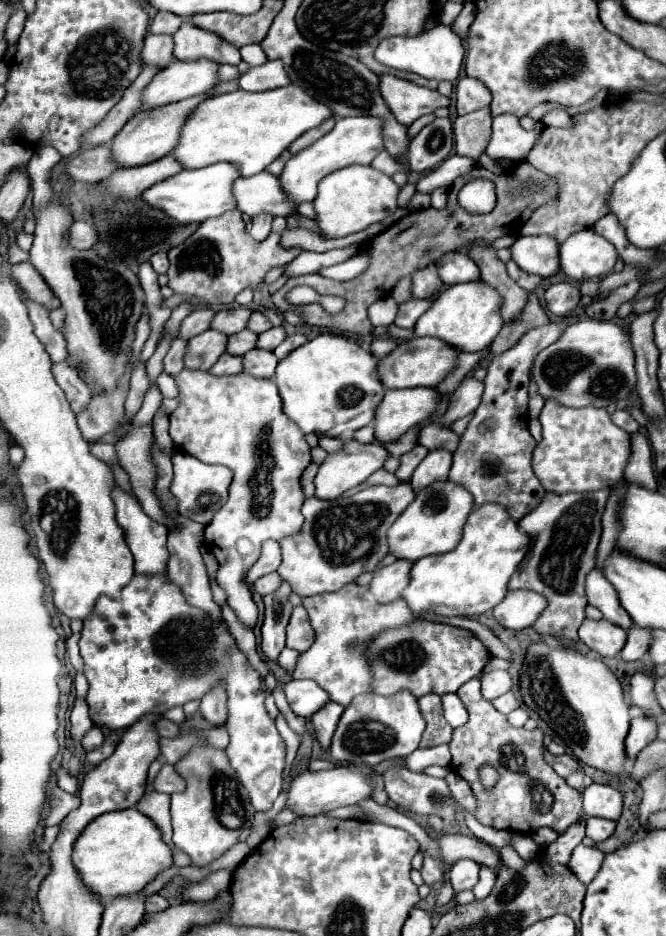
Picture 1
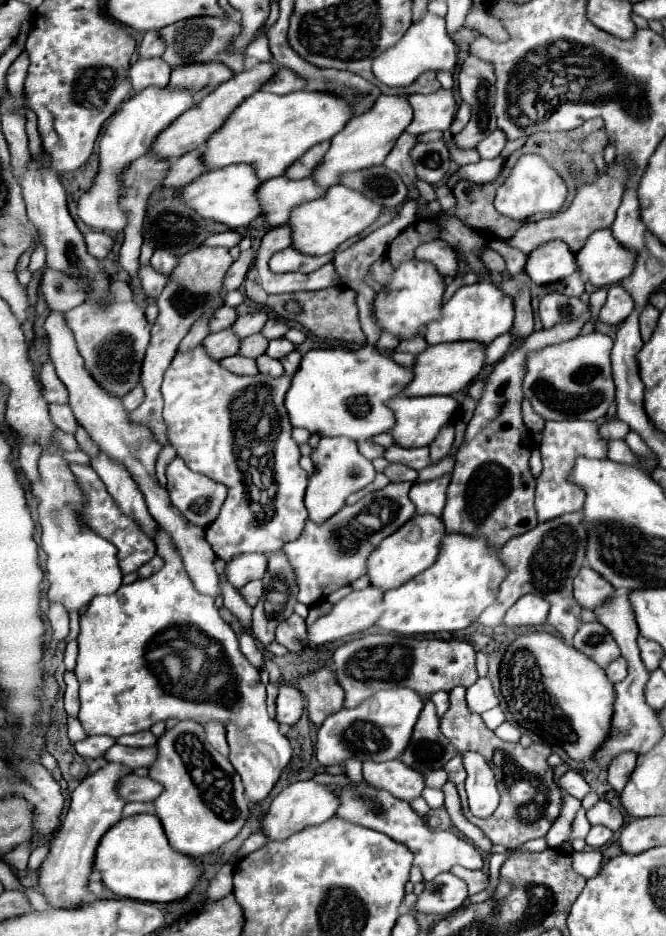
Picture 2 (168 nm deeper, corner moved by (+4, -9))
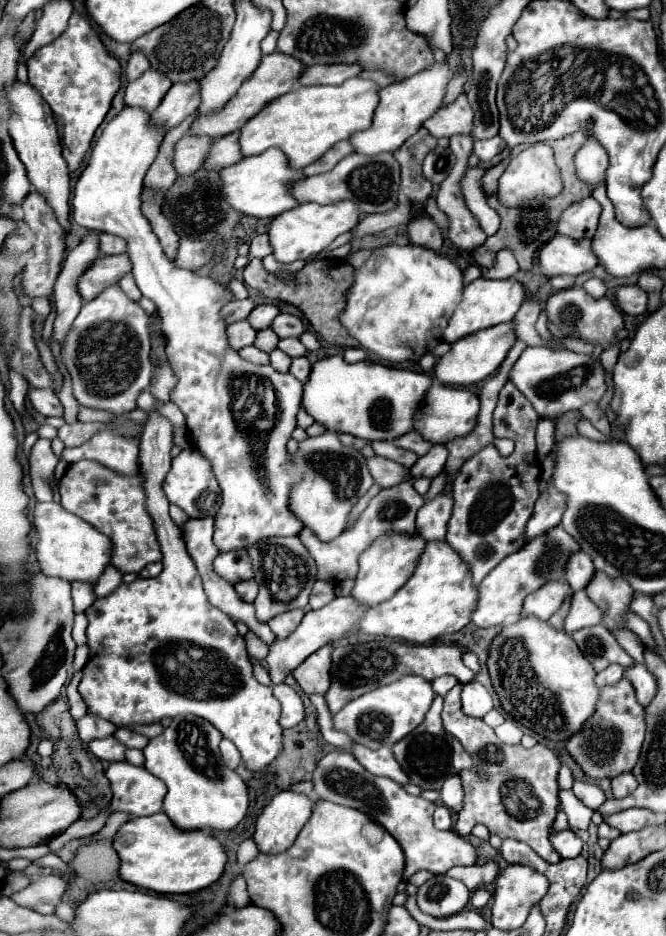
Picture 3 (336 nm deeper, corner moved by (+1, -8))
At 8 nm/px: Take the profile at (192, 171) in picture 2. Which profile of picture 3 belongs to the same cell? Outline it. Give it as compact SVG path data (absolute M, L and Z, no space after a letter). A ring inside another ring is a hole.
M237 133L213 139L211 149L207 153L207 159L203 163L205 171L221 171L223 167L229 167L237 161L241 161L243 155L239 151L239 143L237 143Z

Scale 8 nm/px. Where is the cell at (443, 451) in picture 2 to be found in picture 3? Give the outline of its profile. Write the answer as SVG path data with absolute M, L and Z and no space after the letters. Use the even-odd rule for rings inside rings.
M433 445L431 451L427 455L423 455L413 467L411 467L411 475L413 477L437 477L443 467L447 463L447 449L445 445Z

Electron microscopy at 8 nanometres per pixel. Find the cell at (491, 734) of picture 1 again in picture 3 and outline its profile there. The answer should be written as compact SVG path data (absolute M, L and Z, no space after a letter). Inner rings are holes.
M457 683L447 695L445 705L441 711L443 727L447 733L457 737L461 745L479 761L483 763L483 769L487 771L487 781L481 781L477 773L463 769L459 773L463 781L463 793L465 793L465 805L457 813L457 833L461 837L469 837L473 825L483 823L491 835L497 835L501 839L517 839L527 843L535 849L545 861L557 863L561 861L559 853L549 843L549 831L557 815L559 807L559 785L557 785L557 773L559 773L559 759L557 755L537 743L531 749L525 749L523 745L507 745L501 743L495 735L495 731L483 723L483 719L475 719L463 713L461 709L461 683Z

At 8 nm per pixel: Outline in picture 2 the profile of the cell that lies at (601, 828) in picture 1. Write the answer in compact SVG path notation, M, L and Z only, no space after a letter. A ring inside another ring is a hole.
M592 826L592 830L588 832L588 836L586 836L586 844L590 846L590 848L600 848L600 846L604 846L606 842L610 842L612 840L612 830L608 830L606 826Z

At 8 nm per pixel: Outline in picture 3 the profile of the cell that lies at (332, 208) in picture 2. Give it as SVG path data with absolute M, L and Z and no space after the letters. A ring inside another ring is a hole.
M339 201L333 205L319 203L301 203L295 209L289 209L273 219L269 227L269 239L273 245L273 255L281 263L293 263L297 259L309 259L311 255L327 249L339 235L353 231L359 225L361 211L351 201Z

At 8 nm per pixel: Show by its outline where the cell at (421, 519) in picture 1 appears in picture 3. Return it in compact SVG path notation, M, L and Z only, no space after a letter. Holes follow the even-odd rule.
M417 531L413 535L389 533L375 539L375 543L359 559L359 573L351 595L365 605L377 605L391 599L395 591L399 591L399 587L403 587L403 583L407 583L407 579L415 573L415 563L419 563L419 555L425 551L425 545L427 541L419 537Z

